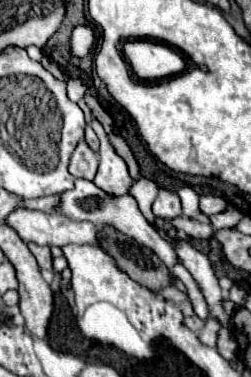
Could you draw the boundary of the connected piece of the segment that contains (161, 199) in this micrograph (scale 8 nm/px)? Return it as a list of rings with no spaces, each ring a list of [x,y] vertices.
[[[161,188],[159,194],[157,194],[157,198],[155,198],[155,202],[153,202],[153,214],[163,220],[163,230],[165,230],[165,232],[175,230],[175,226],[173,226],[171,222],[173,222],[175,218],[183,216],[179,196],[177,196],[175,192],[171,192],[171,190],[163,190],[163,188]]]

